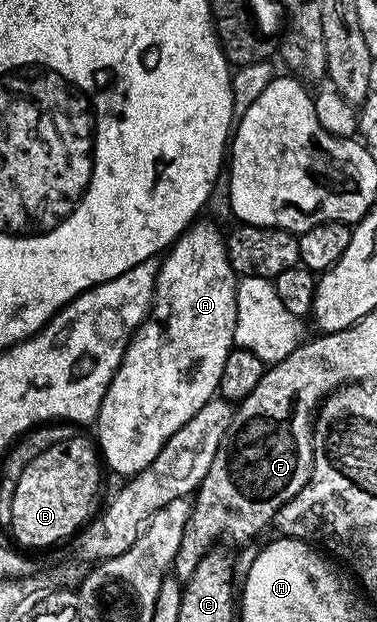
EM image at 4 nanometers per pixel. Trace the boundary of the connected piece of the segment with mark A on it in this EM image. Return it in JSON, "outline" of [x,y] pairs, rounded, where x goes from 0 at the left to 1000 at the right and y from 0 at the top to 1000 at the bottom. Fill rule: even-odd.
{"outline":[[[517,354],[427,415],[398,503],[377,524],[355,531],[329,577],[265,648],[255,714],[279,752],[316,760],[324,770],[382,757],[382,751],[424,732],[424,719],[435,719],[435,712],[446,712],[446,706],[456,706],[456,699],[467,699],[467,693],[477,693],[541,648],[570,643],[584,603],[594,598],[594,577],[605,577],[613,561],[623,559],[631,452],[605,416],[592,370],[536,354]]]}

